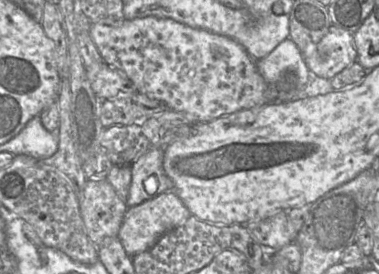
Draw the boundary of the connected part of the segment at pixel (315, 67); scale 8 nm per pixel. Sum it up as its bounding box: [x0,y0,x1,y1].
[304,25,357,80]

